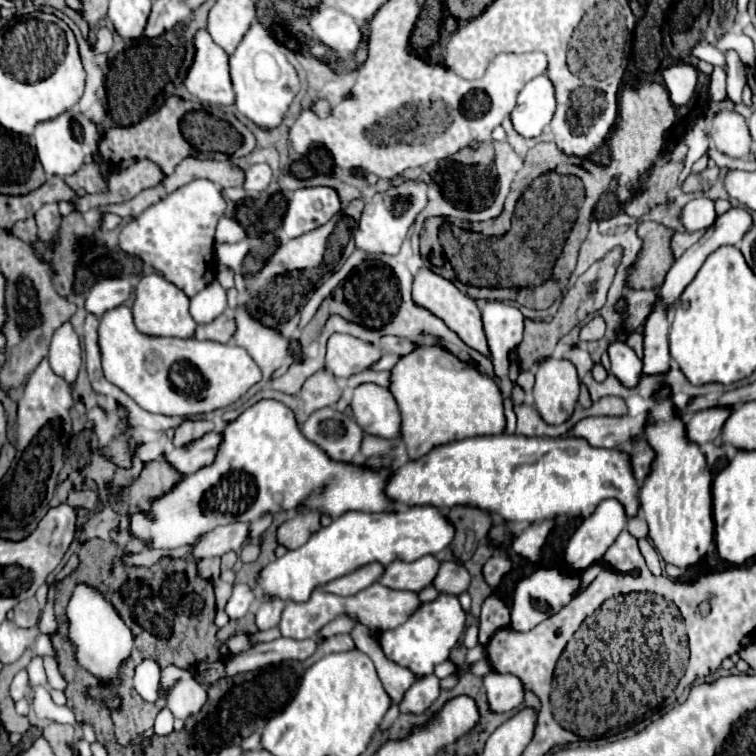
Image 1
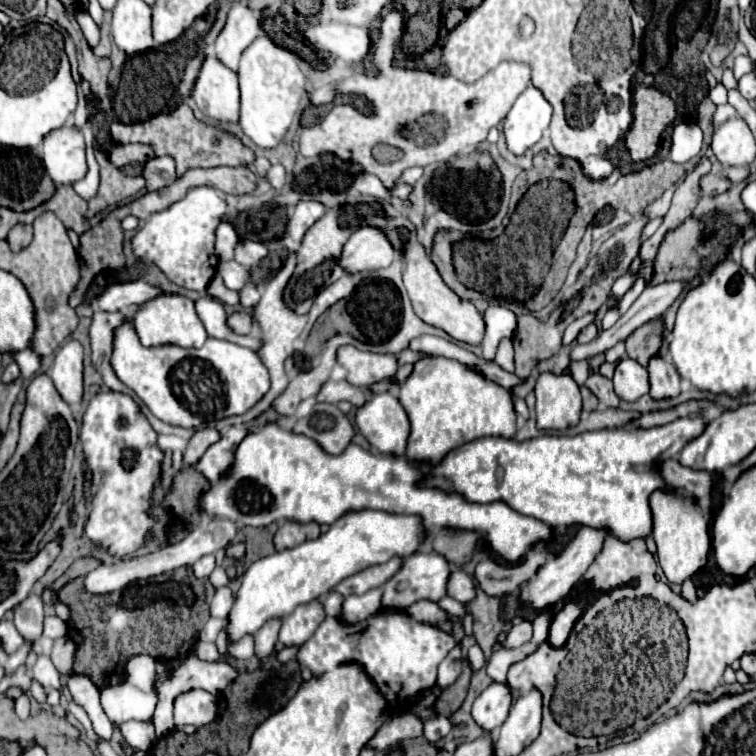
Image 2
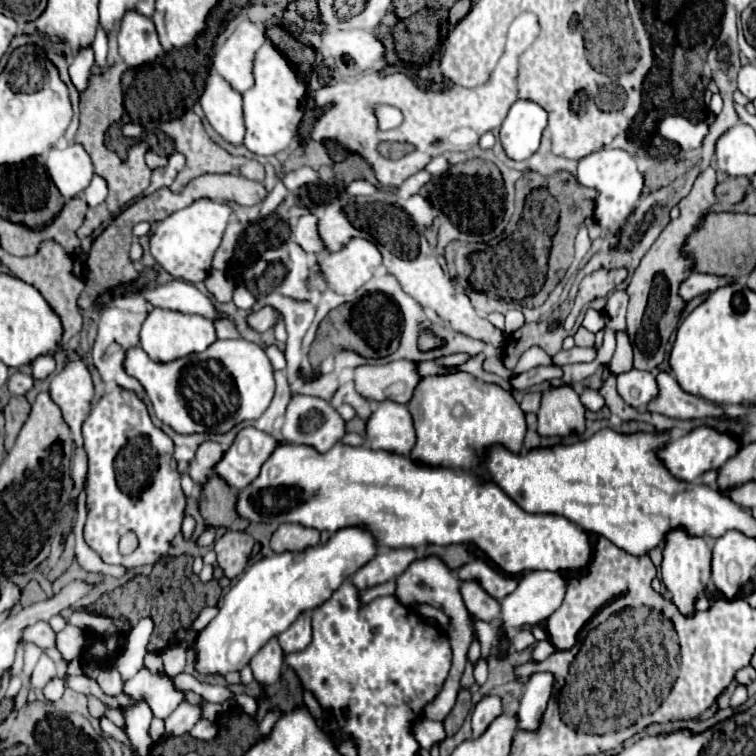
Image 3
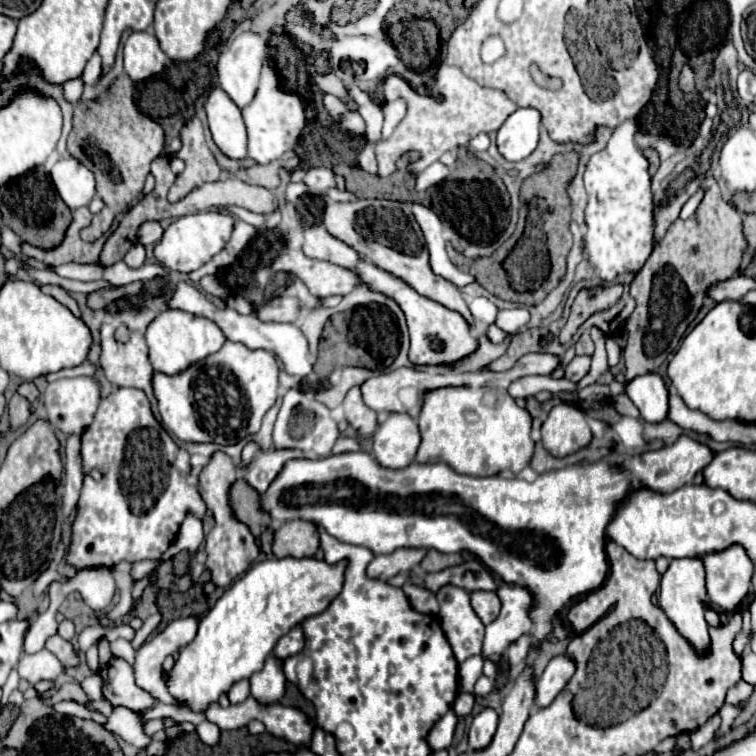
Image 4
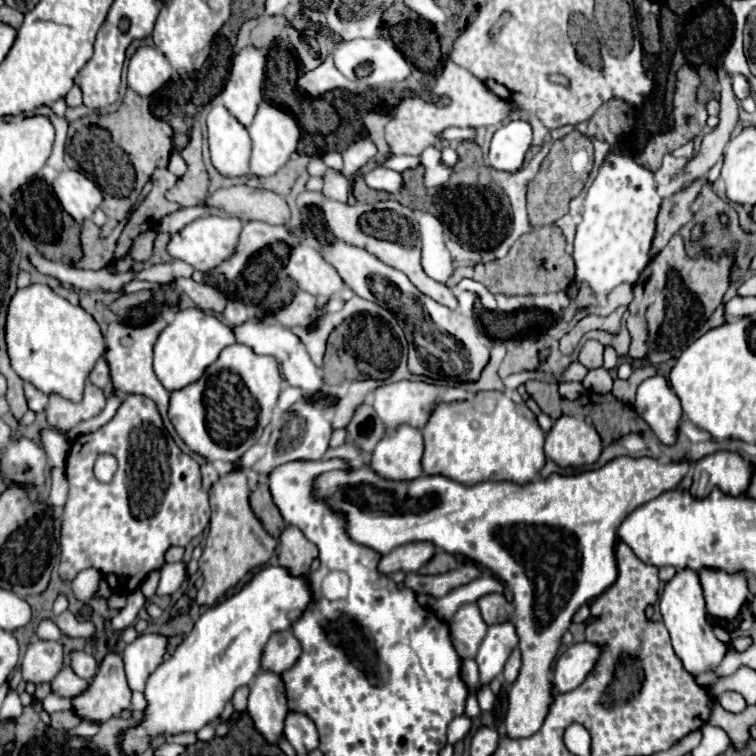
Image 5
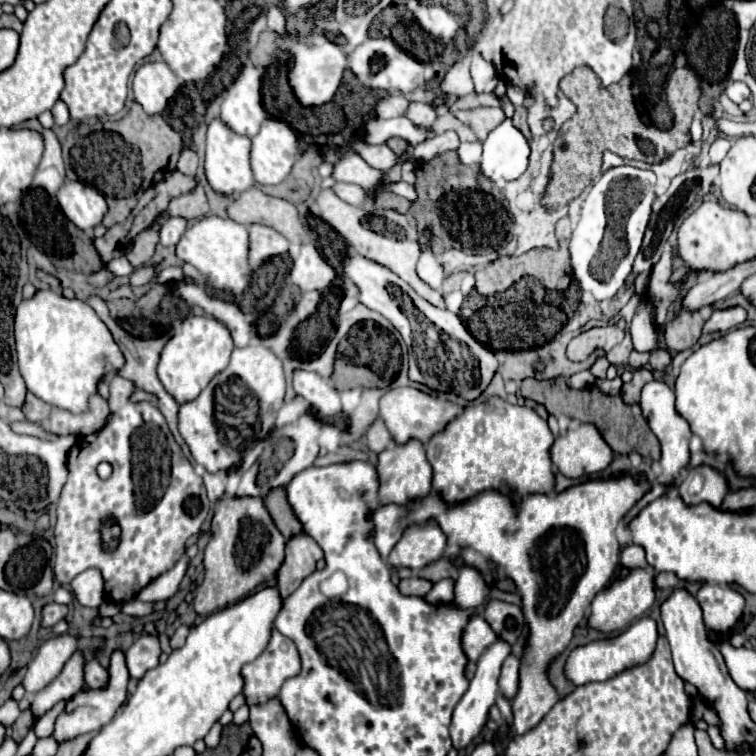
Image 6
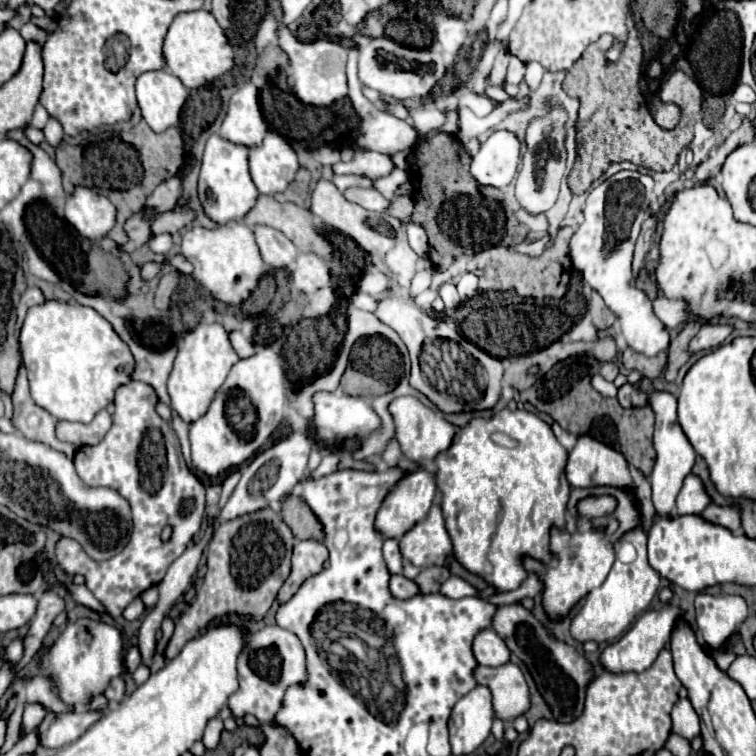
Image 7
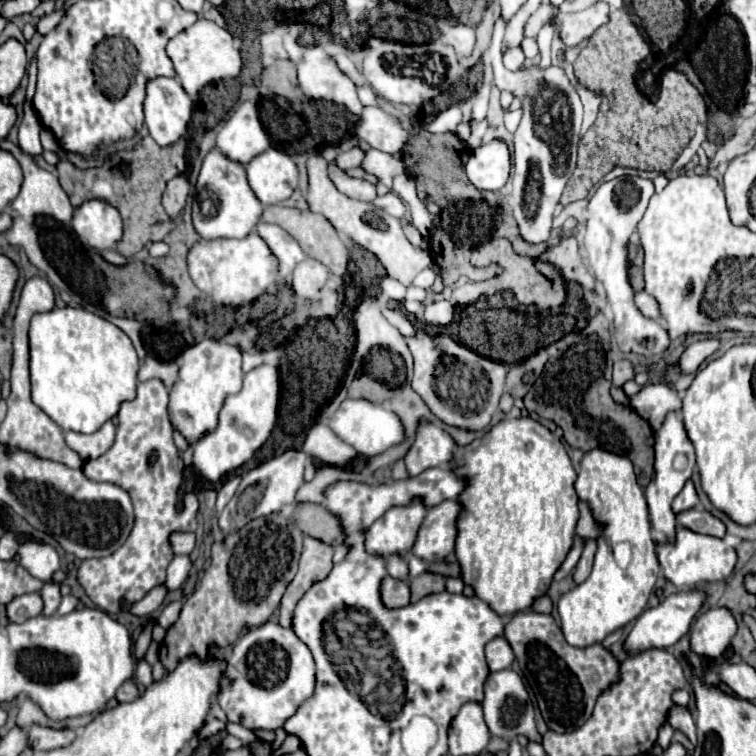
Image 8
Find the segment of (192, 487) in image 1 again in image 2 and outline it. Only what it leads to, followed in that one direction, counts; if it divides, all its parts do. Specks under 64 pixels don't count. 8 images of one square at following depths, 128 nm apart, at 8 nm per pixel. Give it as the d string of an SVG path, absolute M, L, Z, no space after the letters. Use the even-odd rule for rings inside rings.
M268 422L256 432L248 432L236 446L228 472L200 492L198 510L202 516L228 518L244 526L268 526L282 518L334 524L342 514L364 508L390 514L418 514L428 532L446 526L454 530L484 530L492 550L508 562L518 562L534 542L550 538L546 524L514 512L504 502L472 504L458 494L414 488L418 476L424 476L424 472L406 458L378 456L356 444L350 444L340 456L330 456L308 436L290 432L278 422Z

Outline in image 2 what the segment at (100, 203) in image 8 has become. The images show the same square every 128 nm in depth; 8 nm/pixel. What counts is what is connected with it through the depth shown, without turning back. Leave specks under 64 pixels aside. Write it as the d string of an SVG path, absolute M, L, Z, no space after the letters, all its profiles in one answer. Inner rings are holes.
M62 126L42 140L42 160L54 184L74 184L86 174L86 142L76 126Z

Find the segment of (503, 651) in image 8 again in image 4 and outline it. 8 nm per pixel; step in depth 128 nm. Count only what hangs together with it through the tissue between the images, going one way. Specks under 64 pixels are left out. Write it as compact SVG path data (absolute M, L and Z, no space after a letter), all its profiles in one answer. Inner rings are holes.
M446 584L436 592L440 604L442 630L452 646L454 658L462 664L466 658L482 652L484 624L470 606L470 596L464 588Z

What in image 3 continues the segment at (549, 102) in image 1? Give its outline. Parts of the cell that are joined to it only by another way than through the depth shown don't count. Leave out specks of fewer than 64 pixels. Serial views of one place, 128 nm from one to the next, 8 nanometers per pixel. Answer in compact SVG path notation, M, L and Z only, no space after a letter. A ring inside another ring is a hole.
M518 100L502 128L500 128L500 142L508 158L512 160L526 160L530 158L538 146L540 146L540 136L546 128L548 122L548 112L532 102L532 100Z

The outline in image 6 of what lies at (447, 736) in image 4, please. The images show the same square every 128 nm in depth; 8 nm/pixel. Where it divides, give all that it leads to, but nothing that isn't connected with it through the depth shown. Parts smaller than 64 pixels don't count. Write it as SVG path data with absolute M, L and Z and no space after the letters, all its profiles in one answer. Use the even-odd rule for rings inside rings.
M496 638L486 650L484 654L478 658L478 668L476 668L476 674L474 678L470 680L470 688L466 690L466 694L462 696L462 700L458 702L458 706L454 708L454 714L452 714L452 724L450 724L450 738L452 738L452 744L454 748L464 748L468 746L482 730L486 718L488 718L488 710L490 706L494 704L496 696L498 696L498 676L500 676L500 668L502 668L502 662L506 660L506 656L510 654L510 644L504 642L502 638Z

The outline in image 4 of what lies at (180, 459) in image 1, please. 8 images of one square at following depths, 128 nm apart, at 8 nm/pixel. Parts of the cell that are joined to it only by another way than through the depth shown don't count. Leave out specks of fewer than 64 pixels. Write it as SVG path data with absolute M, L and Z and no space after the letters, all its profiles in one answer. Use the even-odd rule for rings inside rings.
M248 440L242 448L242 470L244 480L258 492L264 492L270 480L278 474L278 468L290 458L304 458L304 454L296 448L268 448L264 450L256 440Z

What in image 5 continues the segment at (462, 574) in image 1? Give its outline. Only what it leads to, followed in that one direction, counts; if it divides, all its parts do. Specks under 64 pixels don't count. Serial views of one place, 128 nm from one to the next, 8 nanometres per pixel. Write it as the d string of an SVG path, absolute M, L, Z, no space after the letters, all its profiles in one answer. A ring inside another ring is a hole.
M486 594L478 600L478 608L486 624L512 620L512 604L502 594Z

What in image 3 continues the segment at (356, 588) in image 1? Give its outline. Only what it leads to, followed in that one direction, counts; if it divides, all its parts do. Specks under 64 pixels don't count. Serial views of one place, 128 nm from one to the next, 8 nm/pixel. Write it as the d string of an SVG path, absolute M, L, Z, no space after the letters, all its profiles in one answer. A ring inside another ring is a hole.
M384 548L376 554L374 560L370 560L370 564L362 566L352 576L352 584L358 590L366 590L366 588L384 584L400 576L414 558L416 558L416 552L412 548Z

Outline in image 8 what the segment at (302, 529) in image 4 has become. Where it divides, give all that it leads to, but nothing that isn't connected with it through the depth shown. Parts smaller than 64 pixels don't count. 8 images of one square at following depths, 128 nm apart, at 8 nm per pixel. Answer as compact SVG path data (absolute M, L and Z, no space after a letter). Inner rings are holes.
M310 536L304 538L304 550L302 550L302 556L300 556L298 574L288 584L288 588L282 596L282 604L280 604L280 624L284 628L290 626L294 604L304 596L304 592L314 582L328 576L328 572L332 568L332 554L334 554L332 546L328 546L320 540L314 540Z

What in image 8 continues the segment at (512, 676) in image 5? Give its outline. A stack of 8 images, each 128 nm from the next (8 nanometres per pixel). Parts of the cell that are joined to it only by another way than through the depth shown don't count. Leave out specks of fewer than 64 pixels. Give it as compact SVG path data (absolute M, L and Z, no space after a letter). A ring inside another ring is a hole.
M506 668L506 670L498 670L498 672L488 674L488 678L484 682L482 708L484 708L486 724L494 736L510 740L510 738L516 738L518 734L524 734L524 736L540 742L540 734L536 732L536 726L534 726L534 708L532 708L530 696L524 688L522 678L514 670Z

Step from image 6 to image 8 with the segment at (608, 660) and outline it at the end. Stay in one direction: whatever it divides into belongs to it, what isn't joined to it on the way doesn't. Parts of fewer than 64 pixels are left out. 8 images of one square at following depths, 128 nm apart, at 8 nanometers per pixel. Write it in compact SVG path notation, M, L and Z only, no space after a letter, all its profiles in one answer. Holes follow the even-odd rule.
M684 590L684 592L678 592L678 594L672 594L672 596L664 598L656 608L644 610L638 616L632 632L628 634L628 638L624 642L626 654L628 656L636 656L636 654L646 652L650 648L668 648L668 646L674 646L688 632L688 628L692 624L692 618L700 610L702 602L704 602L704 594L702 592Z

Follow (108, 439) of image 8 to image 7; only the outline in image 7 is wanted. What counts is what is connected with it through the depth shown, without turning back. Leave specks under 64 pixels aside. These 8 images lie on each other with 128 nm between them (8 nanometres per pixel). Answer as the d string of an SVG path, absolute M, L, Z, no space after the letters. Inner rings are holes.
M100 410L90 424L60 420L56 422L56 438L62 442L70 442L76 448L80 448L82 444L98 444L102 436L108 432L110 424L112 424L112 418L108 410Z

